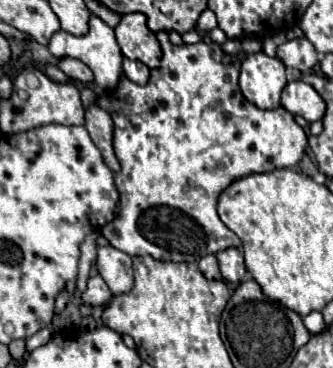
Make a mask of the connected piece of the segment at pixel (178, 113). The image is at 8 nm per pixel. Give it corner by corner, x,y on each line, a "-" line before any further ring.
164,31
156,37
162,47
162,65
152,69
146,91
144,85
120,75
114,89
96,97
96,105
108,111
114,121
114,151
121,165
120,173
115,174
115,184
120,191
120,211
112,223
100,229
100,233
112,247
128,255
152,255
160,261
196,263
204,255
228,247
242,247
240,239
218,219
216,203
220,191
244,175
298,165
308,147
308,137
304,129
296,125
292,113
282,107
262,111
252,107
252,103
240,95
240,61
234,55
222,53
216,43
206,45
200,41
196,45
176,47
168,41

